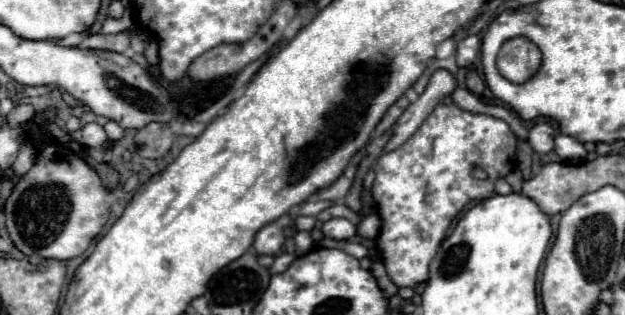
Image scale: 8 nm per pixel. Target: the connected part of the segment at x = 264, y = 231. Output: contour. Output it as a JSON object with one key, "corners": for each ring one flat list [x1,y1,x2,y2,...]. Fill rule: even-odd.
{"corners":[[274,221,274,223,264,225,264,227,256,233,254,249,256,249,256,253,260,253,260,255,278,255,280,249,282,249,282,243,284,243,284,231,282,231,282,227]]}

